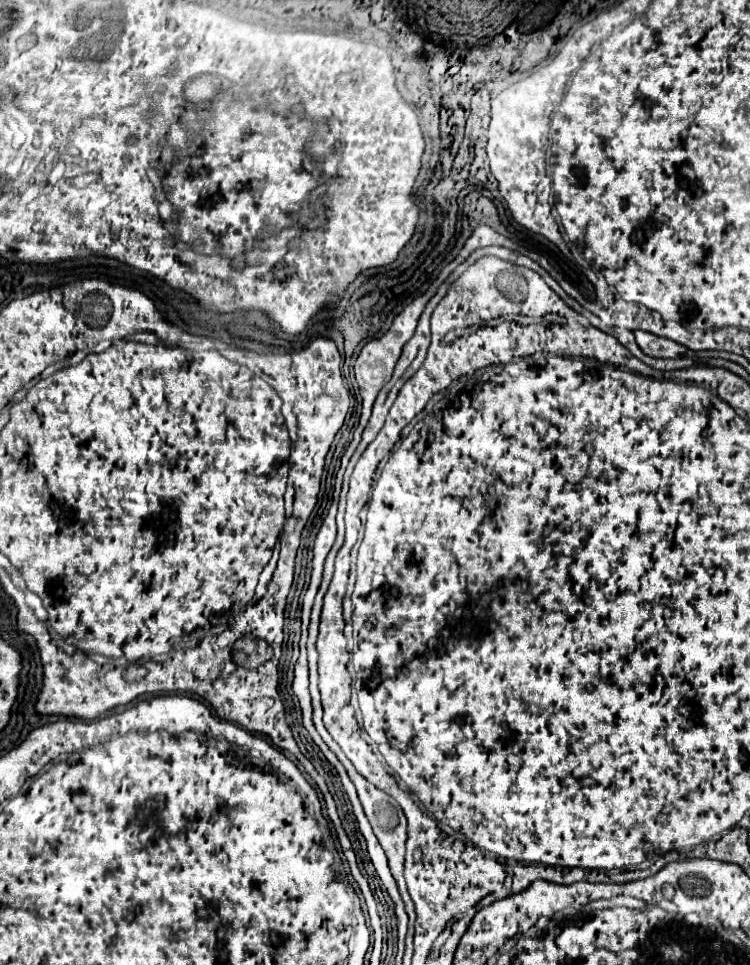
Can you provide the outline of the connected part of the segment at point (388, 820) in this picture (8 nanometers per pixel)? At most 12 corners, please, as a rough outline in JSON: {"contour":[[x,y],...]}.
{"contour":[[338,755],[356,785],[364,813],[386,851],[392,875],[402,875],[406,817],[390,795],[372,787],[346,759]]}

